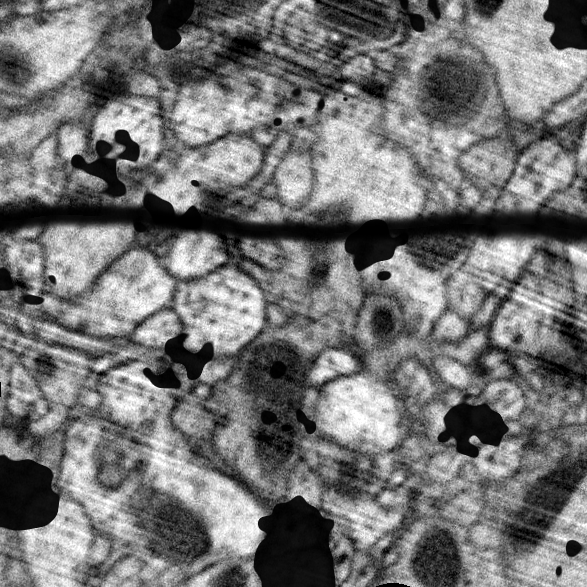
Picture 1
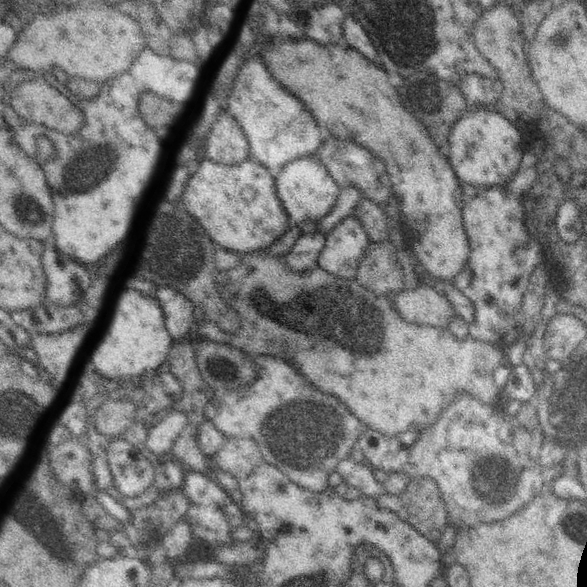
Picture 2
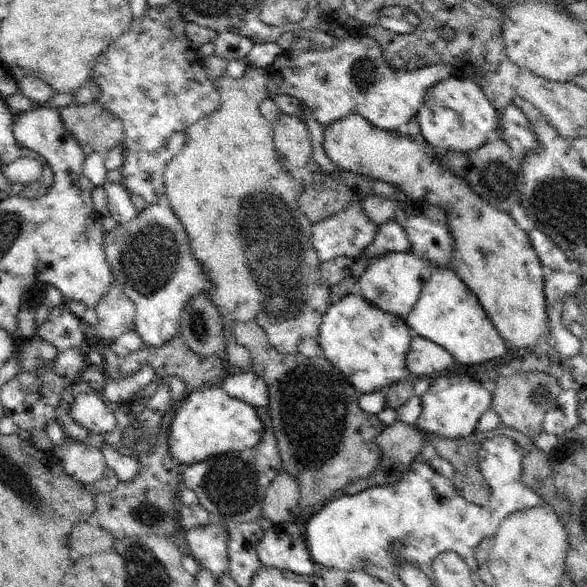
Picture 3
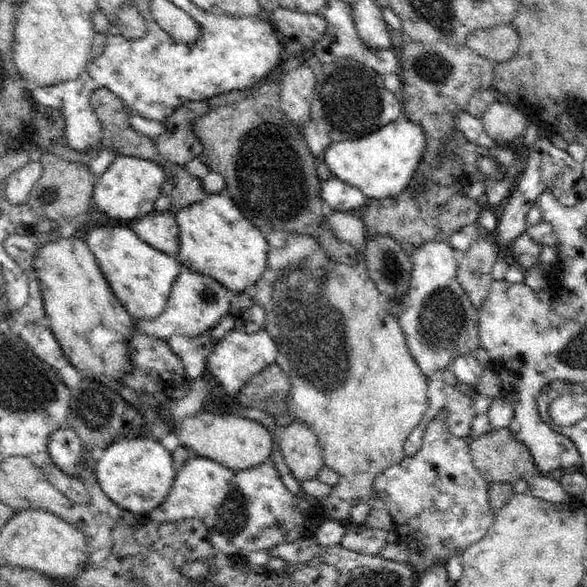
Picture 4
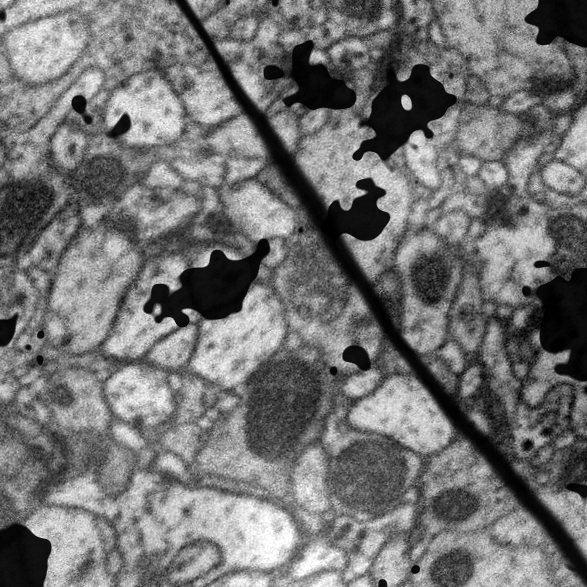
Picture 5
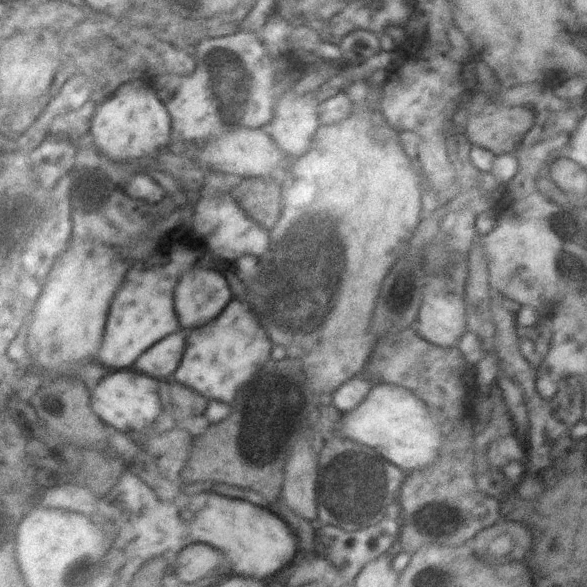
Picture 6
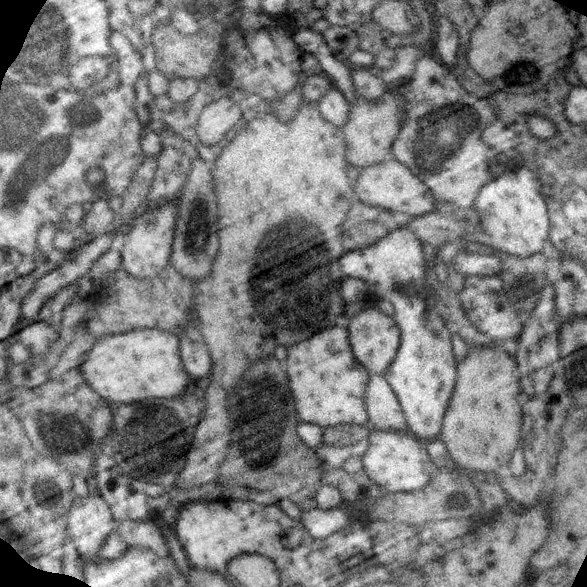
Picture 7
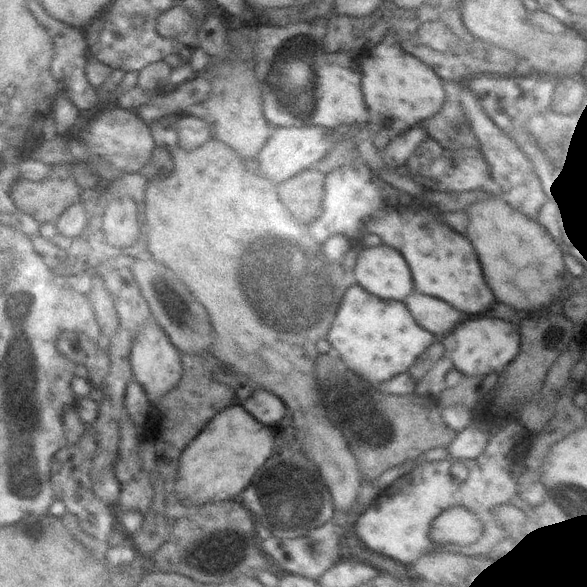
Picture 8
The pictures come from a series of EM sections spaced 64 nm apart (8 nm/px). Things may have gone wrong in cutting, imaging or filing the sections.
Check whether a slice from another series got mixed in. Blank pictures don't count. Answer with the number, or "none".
none

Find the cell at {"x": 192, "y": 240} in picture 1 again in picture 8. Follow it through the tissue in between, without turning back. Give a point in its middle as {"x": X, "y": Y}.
{"x": 380, "y": 270}

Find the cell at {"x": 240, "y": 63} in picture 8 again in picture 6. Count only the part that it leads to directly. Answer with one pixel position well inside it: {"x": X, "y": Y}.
{"x": 295, "y": 117}

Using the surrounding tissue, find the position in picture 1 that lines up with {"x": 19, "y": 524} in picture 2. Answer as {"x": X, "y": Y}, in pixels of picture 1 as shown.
{"x": 570, "y": 494}

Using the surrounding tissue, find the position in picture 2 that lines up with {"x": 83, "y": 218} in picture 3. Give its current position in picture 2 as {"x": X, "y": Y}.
{"x": 332, "y": 507}

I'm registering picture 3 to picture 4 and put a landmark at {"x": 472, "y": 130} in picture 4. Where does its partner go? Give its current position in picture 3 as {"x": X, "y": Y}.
{"x": 111, "y": 452}

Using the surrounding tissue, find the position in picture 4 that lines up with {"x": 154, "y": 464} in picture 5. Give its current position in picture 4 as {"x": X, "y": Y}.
{"x": 143, "y": 122}

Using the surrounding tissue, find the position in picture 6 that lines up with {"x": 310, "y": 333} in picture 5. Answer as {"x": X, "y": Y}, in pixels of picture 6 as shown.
{"x": 294, "y": 345}

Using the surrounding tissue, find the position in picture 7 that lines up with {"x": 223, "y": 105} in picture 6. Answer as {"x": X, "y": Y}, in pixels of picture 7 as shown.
{"x": 439, "y": 155}

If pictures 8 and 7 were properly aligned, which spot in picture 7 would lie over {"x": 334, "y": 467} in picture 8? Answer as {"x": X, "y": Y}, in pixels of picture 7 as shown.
{"x": 205, "y": 448}

